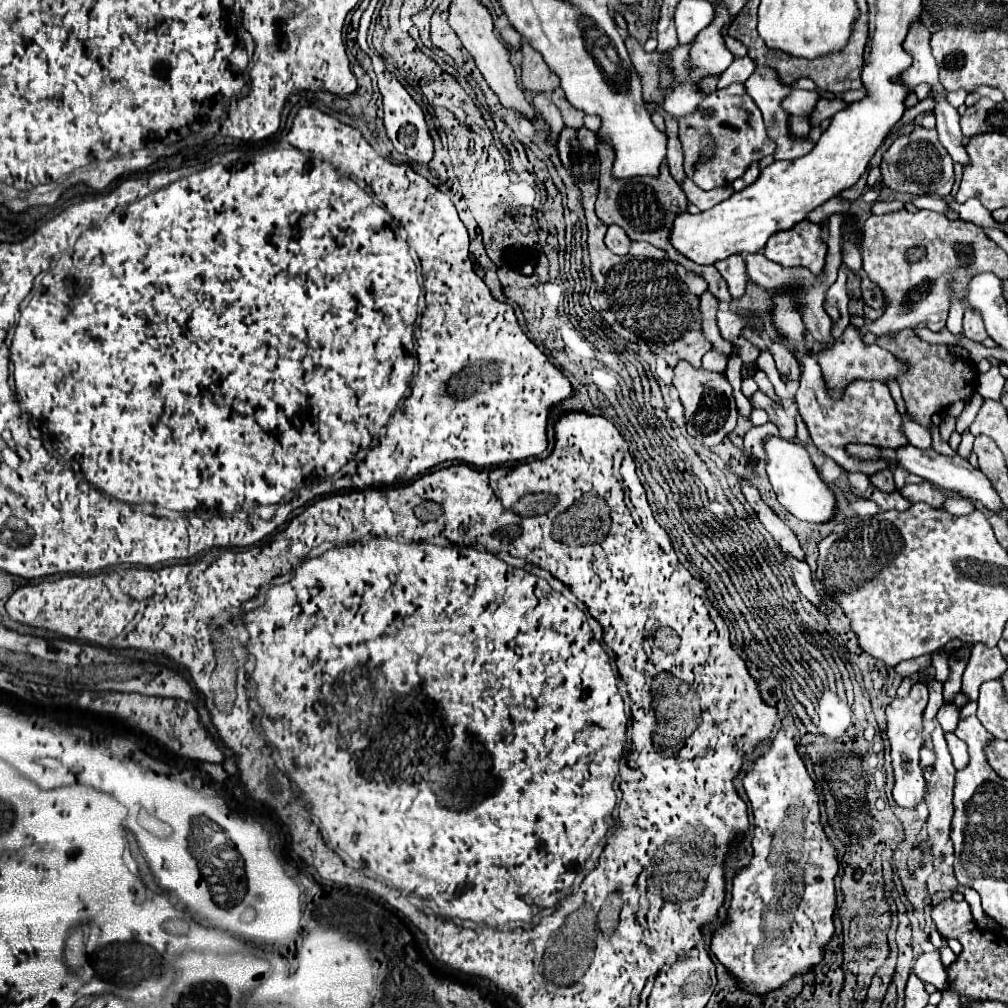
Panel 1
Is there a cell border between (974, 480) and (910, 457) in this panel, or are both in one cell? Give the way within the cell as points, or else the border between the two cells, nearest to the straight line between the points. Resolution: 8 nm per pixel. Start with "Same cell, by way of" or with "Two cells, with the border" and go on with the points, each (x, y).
Same cell, by way of (940, 473)

